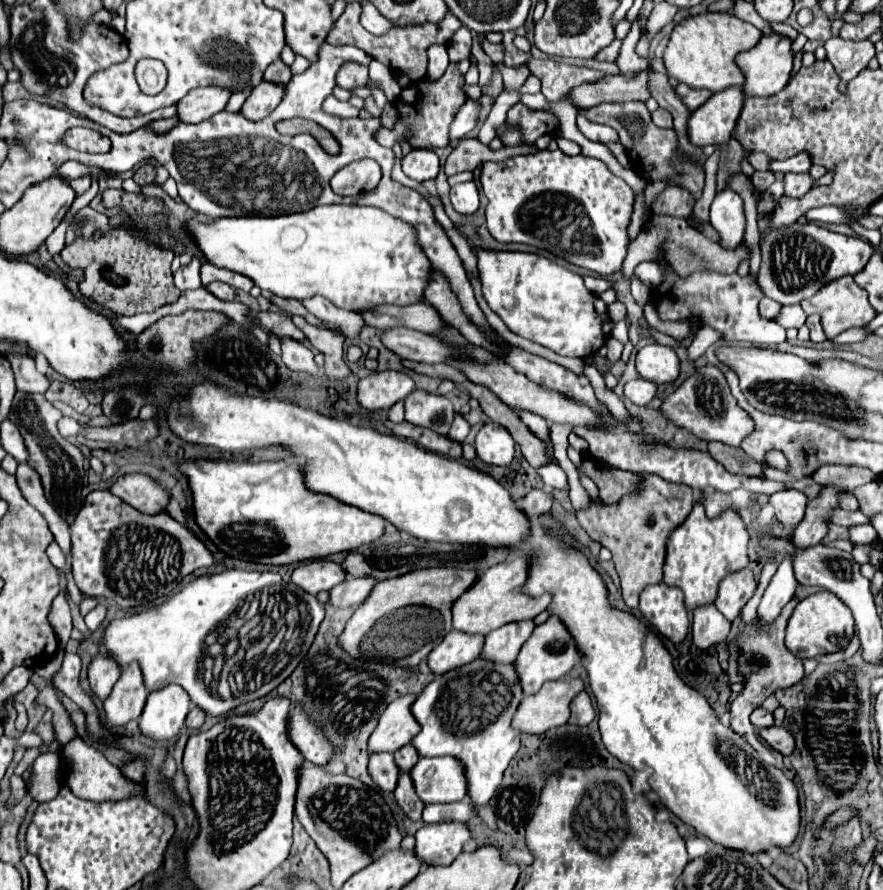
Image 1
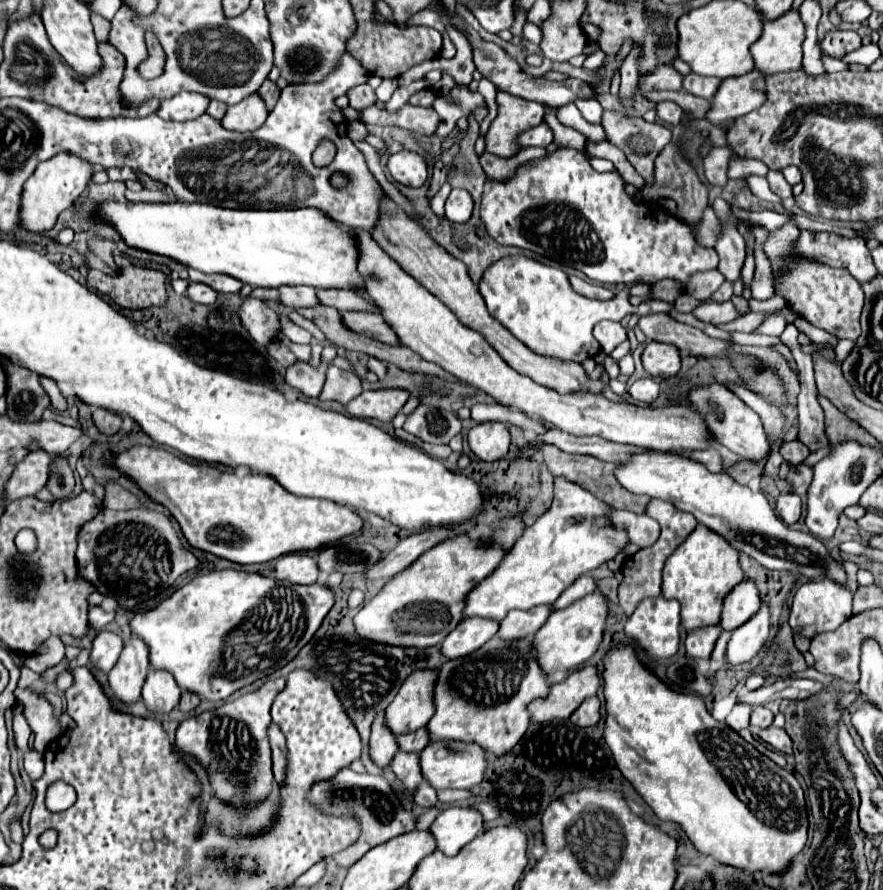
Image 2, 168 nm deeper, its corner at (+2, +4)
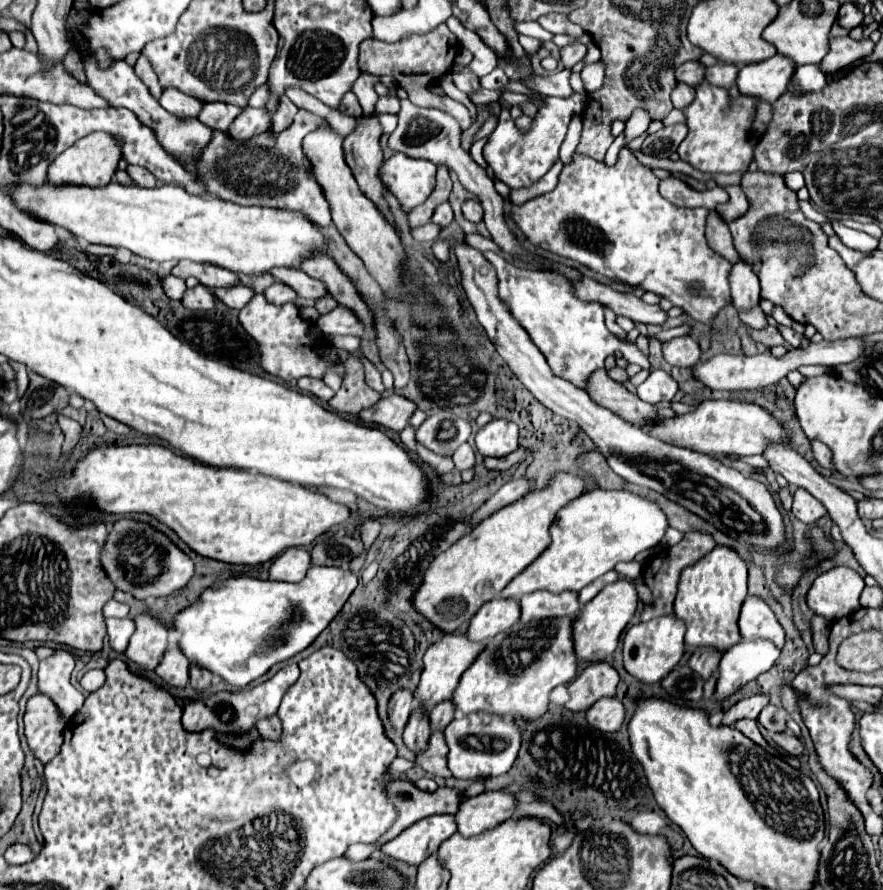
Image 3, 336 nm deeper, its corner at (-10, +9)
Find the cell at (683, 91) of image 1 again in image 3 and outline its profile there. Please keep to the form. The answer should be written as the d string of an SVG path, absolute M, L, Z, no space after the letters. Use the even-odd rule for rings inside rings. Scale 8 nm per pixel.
M718 62L710 68L706 68L706 80L710 84L722 86L722 88L730 88L730 84L734 84L738 74L738 66L736 64L726 64L726 62Z

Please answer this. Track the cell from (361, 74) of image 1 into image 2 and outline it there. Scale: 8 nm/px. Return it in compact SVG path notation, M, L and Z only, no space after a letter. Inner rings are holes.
M356 85L348 91L348 99L350 99L352 109L362 109L362 107L374 105L376 95L374 95L374 89L370 85Z

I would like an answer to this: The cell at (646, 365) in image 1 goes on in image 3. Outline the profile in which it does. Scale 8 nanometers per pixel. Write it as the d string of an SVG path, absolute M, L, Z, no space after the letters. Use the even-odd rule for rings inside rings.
M680 336L672 338L670 342L664 342L664 358L678 368L692 368L692 364L698 364L700 360L700 346L692 336Z

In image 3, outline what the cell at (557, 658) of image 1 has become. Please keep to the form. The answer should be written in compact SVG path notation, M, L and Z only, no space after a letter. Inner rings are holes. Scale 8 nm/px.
M616 580L614 584L608 584L604 590L600 590L600 594L592 602L582 606L580 616L574 622L576 656L586 662L600 662L606 656L610 656L616 650L618 638L626 628L626 624L630 622L630 618L634 616L636 608L638 608L638 592L632 582Z

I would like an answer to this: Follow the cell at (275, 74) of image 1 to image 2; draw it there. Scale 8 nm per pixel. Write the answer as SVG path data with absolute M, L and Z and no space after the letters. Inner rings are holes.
M266 79L266 81L262 83L262 87L260 87L258 91L260 91L260 95L264 97L264 101L266 101L266 105L268 105L268 109L272 109L272 105L276 103L276 97L280 95L280 89L278 89L278 85L276 85L274 81L270 81L270 79Z

